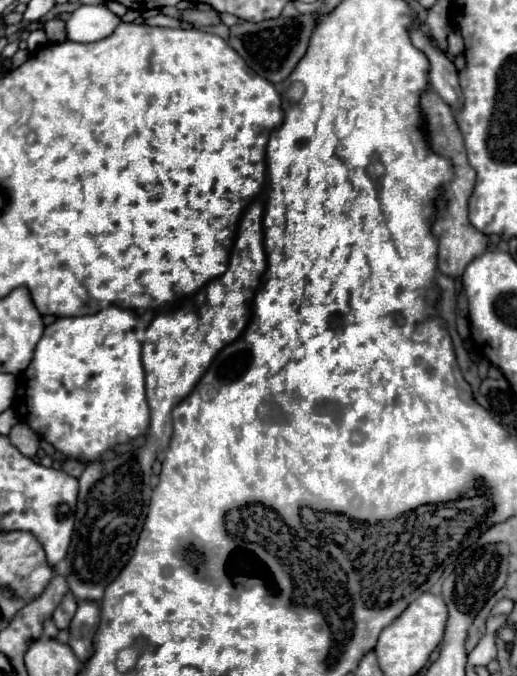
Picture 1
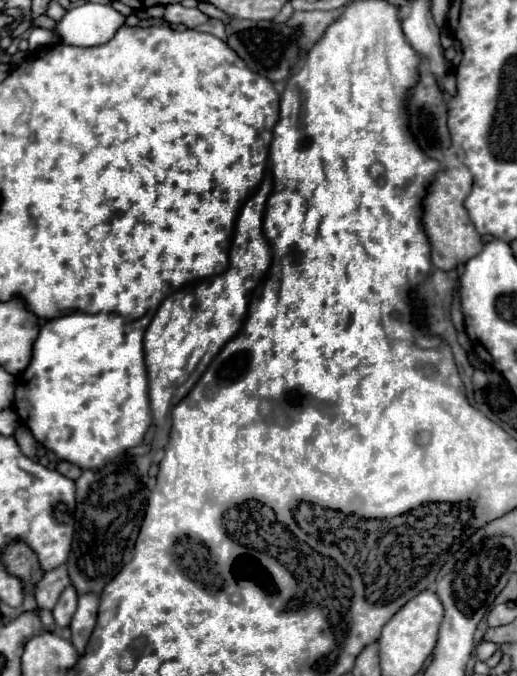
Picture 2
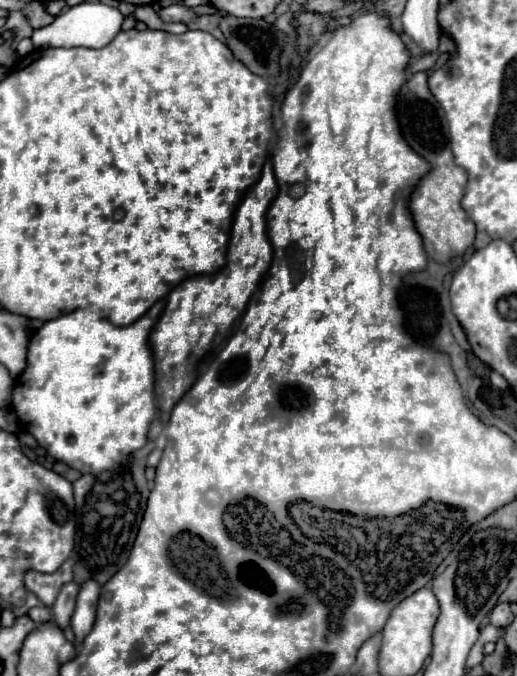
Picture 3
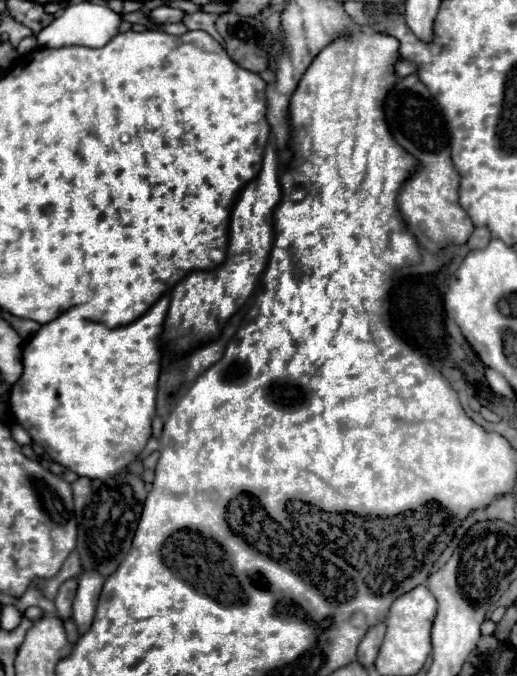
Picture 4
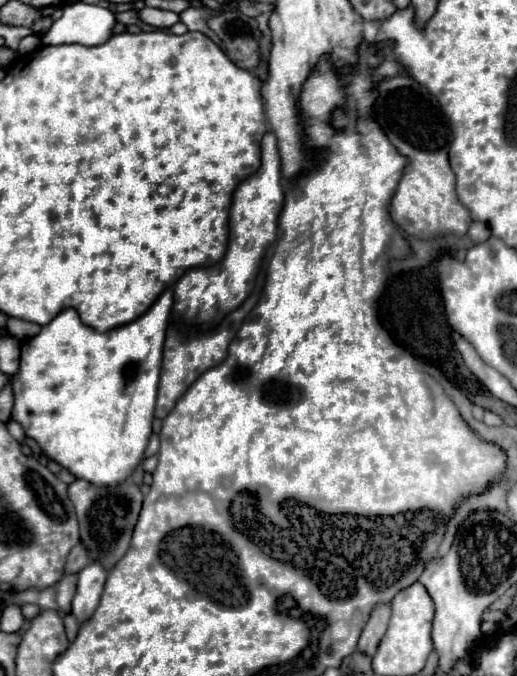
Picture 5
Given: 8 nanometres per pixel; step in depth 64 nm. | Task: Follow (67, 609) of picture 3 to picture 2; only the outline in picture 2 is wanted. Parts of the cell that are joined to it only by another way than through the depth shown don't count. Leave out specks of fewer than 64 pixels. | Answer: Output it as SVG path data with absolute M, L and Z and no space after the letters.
M70 584L62 594L60 594L60 600L58 604L54 606L52 614L54 614L54 622L58 628L66 628L76 612L76 602L78 602L78 592L76 588Z

